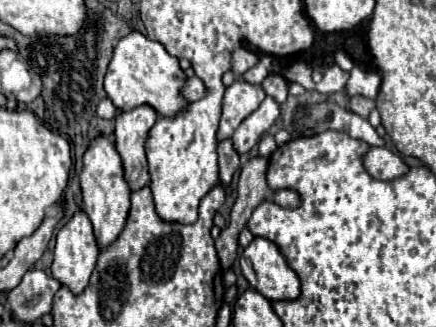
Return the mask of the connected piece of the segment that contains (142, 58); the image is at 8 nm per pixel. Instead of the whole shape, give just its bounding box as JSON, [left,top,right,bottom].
[105,31,189,117]

